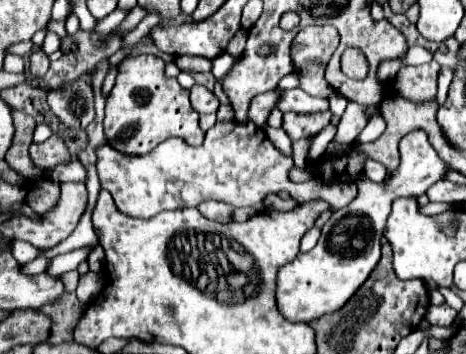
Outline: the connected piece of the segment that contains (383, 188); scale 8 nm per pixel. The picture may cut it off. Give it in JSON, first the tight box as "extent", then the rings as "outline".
{"extent":[277,132,447,322],"outline":[[[409,132],[401,144],[401,164],[391,178],[375,184],[361,176],[357,180],[359,194],[357,198],[331,214],[331,220],[323,226],[319,244],[307,252],[297,254],[297,258],[277,272],[277,308],[291,322],[311,322],[327,312],[341,308],[357,288],[367,280],[371,270],[381,258],[381,236],[385,220],[391,212],[393,198],[423,196],[431,184],[443,178],[447,166],[439,160],[437,152],[431,148],[425,132]]]}

